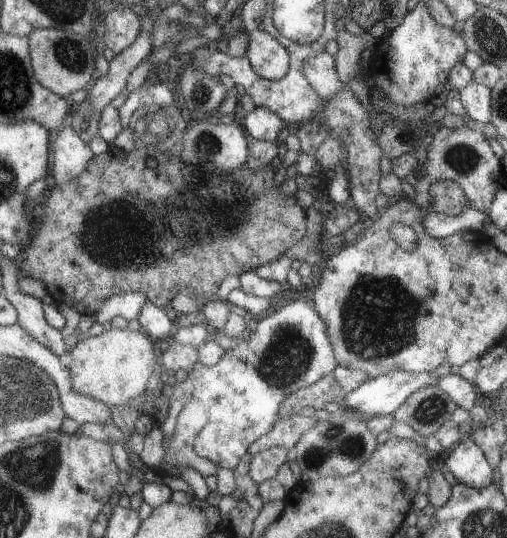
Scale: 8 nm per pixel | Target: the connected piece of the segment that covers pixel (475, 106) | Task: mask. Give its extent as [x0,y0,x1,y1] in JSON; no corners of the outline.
[458,81,491,125]

